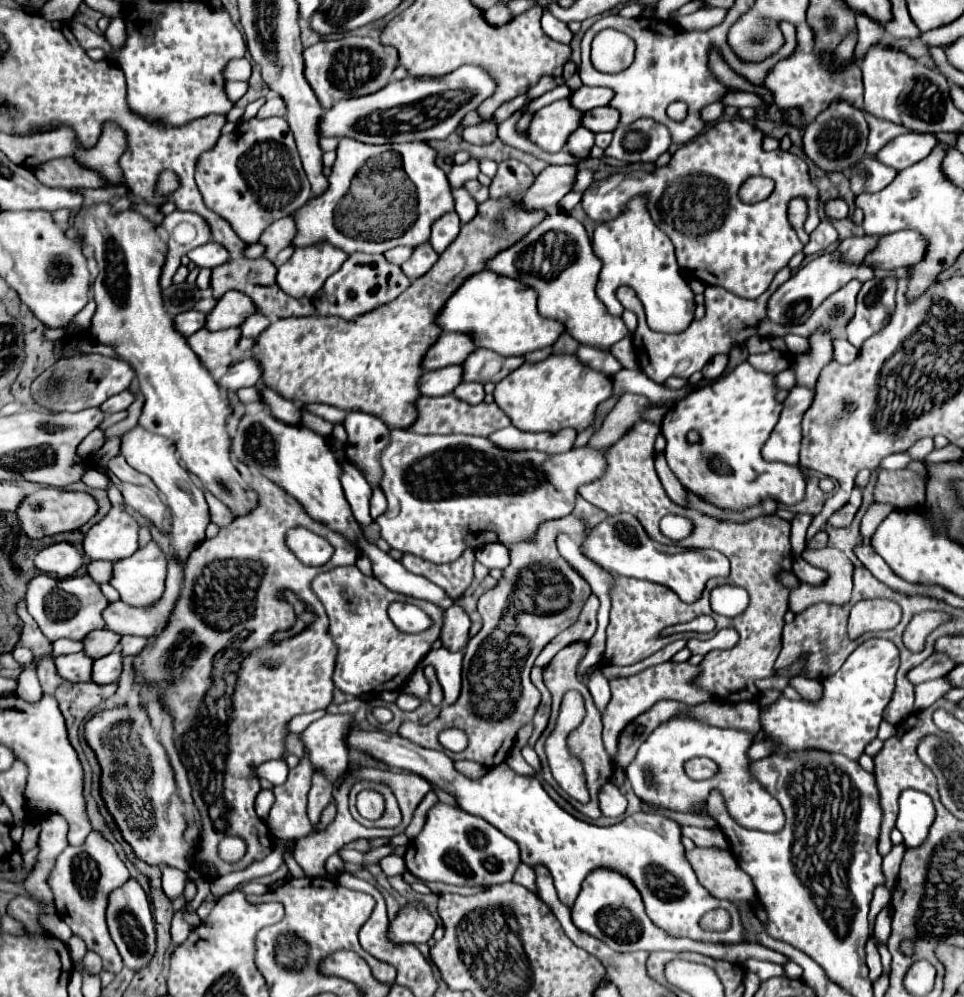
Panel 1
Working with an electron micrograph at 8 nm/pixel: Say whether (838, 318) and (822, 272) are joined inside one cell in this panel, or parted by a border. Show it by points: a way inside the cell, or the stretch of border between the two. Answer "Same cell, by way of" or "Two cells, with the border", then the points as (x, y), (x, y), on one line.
Two cells, with the border (795, 325), (809, 321), (814, 310), (821, 306), (822, 302), (830, 294), (838, 291), (850, 280), (858, 279), (863, 283)

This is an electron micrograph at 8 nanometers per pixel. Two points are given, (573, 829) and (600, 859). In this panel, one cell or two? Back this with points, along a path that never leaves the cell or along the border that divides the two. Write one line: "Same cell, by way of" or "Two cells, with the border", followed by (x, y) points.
Same cell, by way of (586, 845)

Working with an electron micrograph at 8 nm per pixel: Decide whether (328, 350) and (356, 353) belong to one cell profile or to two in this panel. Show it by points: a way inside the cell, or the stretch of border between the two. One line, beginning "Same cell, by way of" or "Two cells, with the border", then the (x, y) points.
Same cell, by way of (342, 349)

